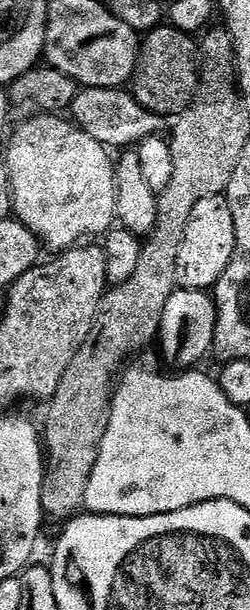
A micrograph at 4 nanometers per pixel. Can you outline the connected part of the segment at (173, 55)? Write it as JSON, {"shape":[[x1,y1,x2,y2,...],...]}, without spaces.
{"shape":[[160,27,151,30,142,38,141,44,137,49,135,59,135,74,129,82,130,92,134,94,136,103,143,105,149,112,162,115,176,115,181,112,192,100,195,93,195,82,189,76,189,47,183,40,184,34,175,27]]}

